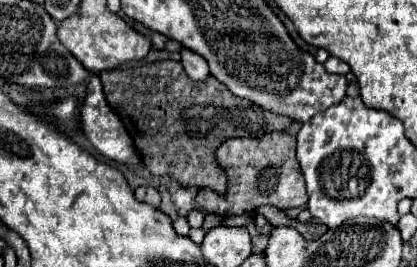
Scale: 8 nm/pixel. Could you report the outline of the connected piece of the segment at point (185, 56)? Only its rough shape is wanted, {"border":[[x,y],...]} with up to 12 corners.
{"border":[[182,50],[182,66],[192,80],[210,76],[204,58]]}

